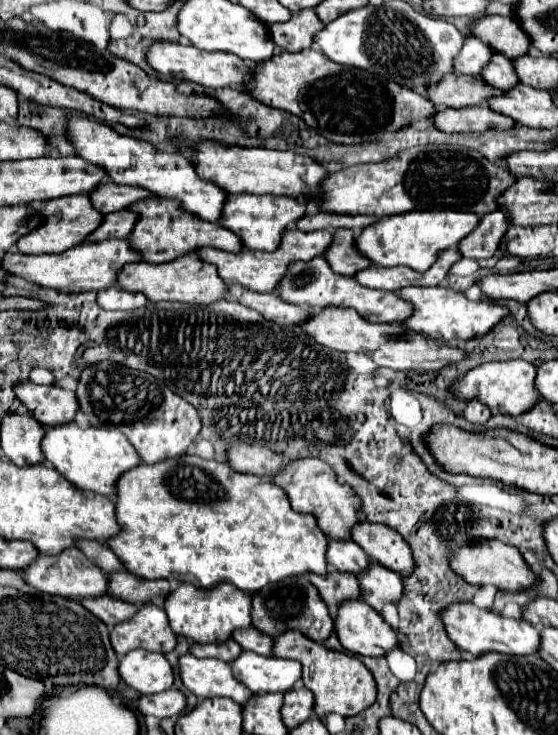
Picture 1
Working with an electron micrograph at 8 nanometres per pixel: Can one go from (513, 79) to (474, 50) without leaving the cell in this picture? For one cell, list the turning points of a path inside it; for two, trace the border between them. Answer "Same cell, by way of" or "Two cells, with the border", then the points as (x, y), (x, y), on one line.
Two cells, with the border (481, 75), (485, 71), (485, 68), (488, 68), (488, 65), (491, 63), (494, 53)

